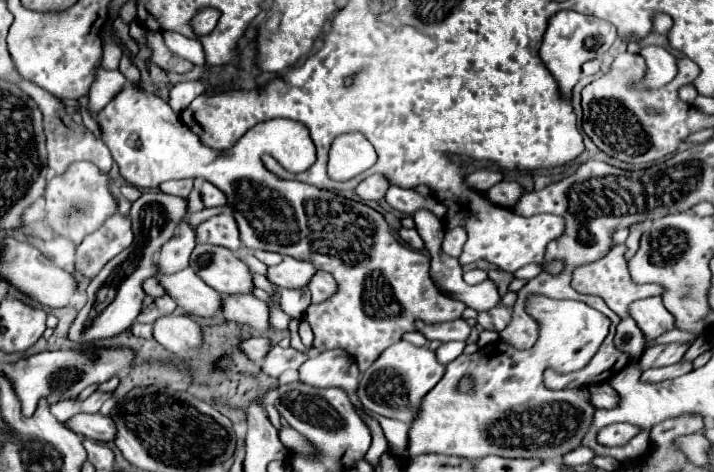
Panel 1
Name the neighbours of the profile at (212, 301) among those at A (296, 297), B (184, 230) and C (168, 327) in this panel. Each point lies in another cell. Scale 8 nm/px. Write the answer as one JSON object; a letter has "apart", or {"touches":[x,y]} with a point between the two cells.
{"A":"apart","B":{"touches":[171,273]},"C":{"touches":[185,312]}}

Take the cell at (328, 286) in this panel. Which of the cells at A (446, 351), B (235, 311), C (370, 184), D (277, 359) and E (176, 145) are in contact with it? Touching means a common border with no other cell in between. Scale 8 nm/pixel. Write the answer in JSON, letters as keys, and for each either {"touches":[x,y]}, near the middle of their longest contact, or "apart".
{"A":"apart","B":"apart","C":"apart","D":"apart","E":{"touches":[335,282]}}

